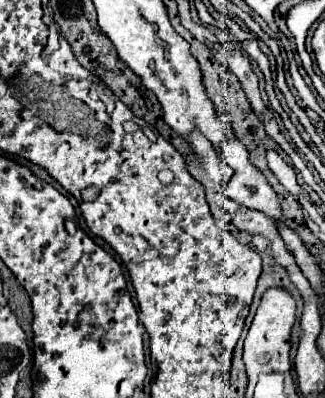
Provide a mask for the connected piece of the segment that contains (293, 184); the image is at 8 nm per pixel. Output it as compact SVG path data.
M267 150L267 162L269 162L269 168L271 172L277 176L277 180L301 202L309 202L309 194L297 184L297 178L295 178L295 170L275 152L275 150Z

